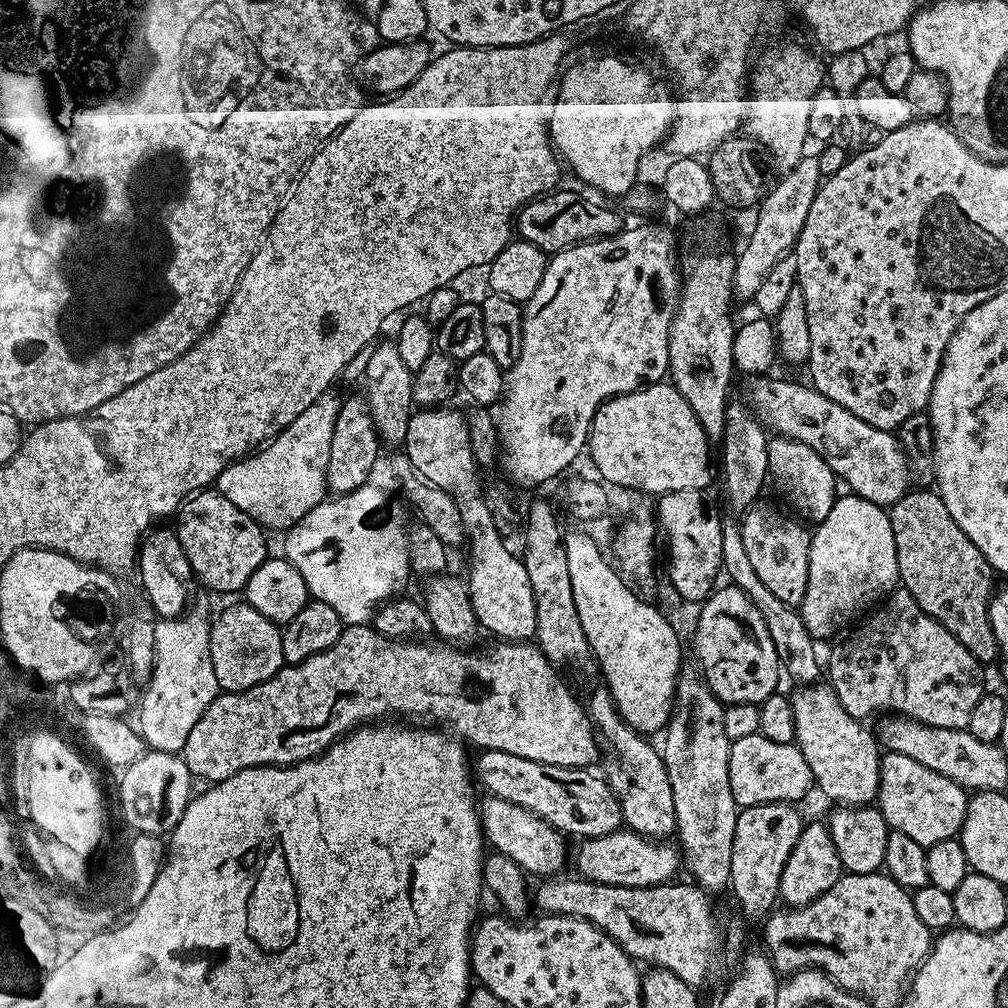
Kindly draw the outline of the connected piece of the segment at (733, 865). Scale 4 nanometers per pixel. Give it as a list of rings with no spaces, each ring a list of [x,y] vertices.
[[[759,804],[743,809],[737,815],[734,826],[734,855],[730,857],[730,892],[736,895],[741,910],[748,916],[764,918],[777,907],[786,858],[790,858],[806,823],[805,817],[800,817],[794,809],[792,804]]]

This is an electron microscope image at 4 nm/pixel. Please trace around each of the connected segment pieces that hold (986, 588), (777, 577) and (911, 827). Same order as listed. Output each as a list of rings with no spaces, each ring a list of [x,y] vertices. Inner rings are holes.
[[[909,490],[897,504],[887,509],[890,526],[894,530],[894,550],[900,571],[899,583],[903,591],[911,594],[914,602],[922,606],[926,615],[937,620],[950,634],[954,634],[954,638],[958,638],[958,642],[962,642],[962,646],[970,650],[976,661],[987,666],[998,656],[994,630],[990,626],[988,613],[988,604],[994,595],[994,587],[992,588],[994,569],[988,565],[988,559],[981,554],[978,546],[974,546],[974,542],[966,538],[962,526],[958,526],[958,522],[950,518],[950,510],[946,510],[946,502],[940,497],[939,491],[931,491]]]
[[[753,506],[743,513],[740,520],[740,533],[742,542],[746,545],[746,554],[750,557],[750,563],[754,566],[754,574],[762,578],[762,582],[769,590],[775,594],[781,602],[786,602],[793,606],[798,606],[806,594],[806,582],[808,581],[808,563],[810,562],[810,542],[812,537],[809,529],[804,529],[805,525],[799,519],[791,520],[788,516],[783,516],[776,508],[760,508]]]
[[[885,751],[880,757],[880,794],[878,807],[889,829],[914,838],[925,850],[934,842],[955,840],[966,818],[969,793],[958,782],[930,770],[904,754]]]

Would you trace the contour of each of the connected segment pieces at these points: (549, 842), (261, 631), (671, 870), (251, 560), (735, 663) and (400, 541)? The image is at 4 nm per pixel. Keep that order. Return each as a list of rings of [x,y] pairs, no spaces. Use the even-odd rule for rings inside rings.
[[[491,794],[485,795],[478,804],[480,822],[484,829],[485,841],[495,851],[506,854],[525,873],[536,878],[552,878],[564,868],[564,859],[569,859],[570,844],[563,832],[558,831],[550,822],[538,818],[530,810],[518,806],[514,802],[506,802]],[[568,844],[569,848],[568,848]]]
[[[247,602],[232,604],[217,614],[208,629],[210,662],[214,662],[214,678],[226,692],[241,692],[258,686],[271,678],[277,670],[285,667],[282,654],[281,629]]]
[[[631,830],[611,832],[605,836],[581,839],[575,845],[576,868],[585,880],[614,886],[649,888],[655,884],[666,884],[673,879],[676,871],[682,868],[682,853],[675,843],[648,839]]]
[[[201,490],[189,496],[175,520],[174,531],[182,550],[186,550],[193,577],[216,592],[239,593],[250,582],[250,574],[269,559],[265,529],[250,514],[242,514],[221,492]]]
[[[725,586],[717,587],[707,600],[699,605],[700,613],[696,616],[696,633],[692,636],[692,652],[696,655],[695,663],[710,690],[720,699],[721,704],[754,704],[760,705],[777,691],[776,683],[782,680],[782,669],[778,650],[774,650],[774,638],[770,638],[770,630],[766,630],[766,622],[762,622],[762,614],[758,614],[758,606],[742,594],[742,590]]]
[[[369,482],[363,484],[361,488],[353,492],[347,492],[341,496],[333,495],[331,498],[325,498],[318,506],[314,506],[314,510],[310,510],[310,514],[306,514],[306,518],[302,518],[294,527],[287,529],[285,536],[288,537],[284,540],[283,555],[295,566],[298,570],[298,574],[302,574],[302,578],[308,587],[309,597],[314,600],[324,600],[326,606],[331,606],[334,610],[334,614],[338,614],[338,618],[344,621],[345,625],[368,624],[377,608],[379,608],[381,604],[393,599],[393,597],[399,593],[396,591],[408,580],[408,572],[410,573],[410,561],[408,559],[409,524],[408,516],[404,513],[405,505],[401,503],[400,500],[399,502],[396,501],[394,497],[388,496],[387,490],[379,488],[376,482]]]

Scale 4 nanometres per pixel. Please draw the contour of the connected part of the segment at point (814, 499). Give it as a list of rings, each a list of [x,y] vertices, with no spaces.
[[[771,437],[768,446],[769,477],[782,487],[785,498],[797,510],[796,514],[805,521],[812,520],[814,524],[824,521],[838,498],[838,478],[830,470],[824,456],[805,443],[784,437]]]

